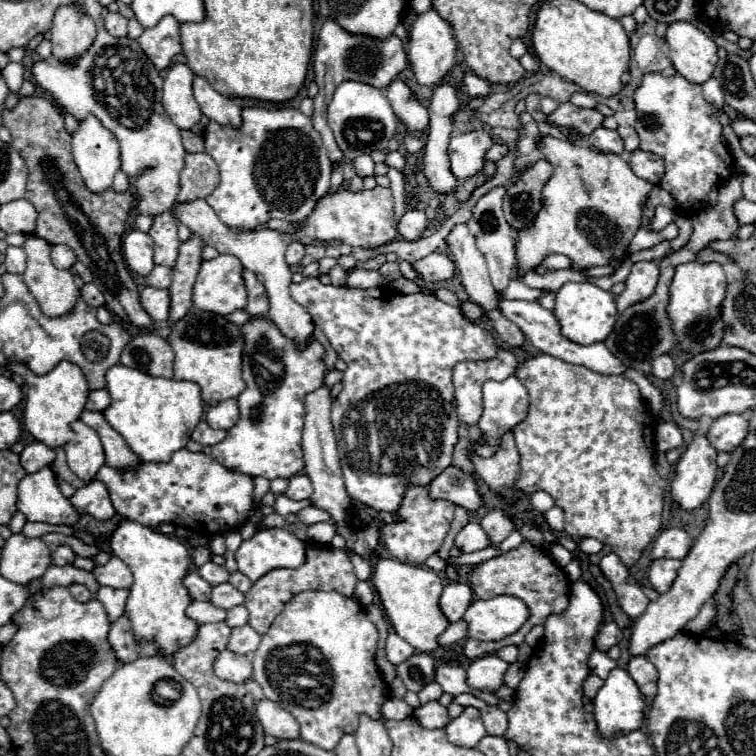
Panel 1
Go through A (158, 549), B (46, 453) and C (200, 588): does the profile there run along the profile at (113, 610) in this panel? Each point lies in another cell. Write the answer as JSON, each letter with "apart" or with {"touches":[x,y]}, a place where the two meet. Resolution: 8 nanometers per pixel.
{"A":{"touches":[126,601]},"B":"apart","C":"apart"}

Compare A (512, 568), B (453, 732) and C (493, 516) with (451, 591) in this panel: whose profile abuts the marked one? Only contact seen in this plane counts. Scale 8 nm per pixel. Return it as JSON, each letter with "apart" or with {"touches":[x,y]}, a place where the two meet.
{"A":{"touches":[471,588]},"B":"apart","C":"apart"}

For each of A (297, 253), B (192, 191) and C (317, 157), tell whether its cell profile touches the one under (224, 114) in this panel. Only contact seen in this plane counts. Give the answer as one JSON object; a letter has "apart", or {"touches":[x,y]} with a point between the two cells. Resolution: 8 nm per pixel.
{"A":"apart","B":"apart","C":{"touches":[230,125]}}

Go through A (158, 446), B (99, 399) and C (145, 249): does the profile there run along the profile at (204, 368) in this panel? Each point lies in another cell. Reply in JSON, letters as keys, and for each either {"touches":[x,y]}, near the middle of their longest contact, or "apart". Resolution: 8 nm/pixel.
{"A":{"touches":[196,384]},"B":"apart","C":"apart"}

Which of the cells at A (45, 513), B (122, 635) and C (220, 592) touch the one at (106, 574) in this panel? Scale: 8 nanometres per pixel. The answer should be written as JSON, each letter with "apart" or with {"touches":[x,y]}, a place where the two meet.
{"A":"apart","B":"apart","C":"apart"}

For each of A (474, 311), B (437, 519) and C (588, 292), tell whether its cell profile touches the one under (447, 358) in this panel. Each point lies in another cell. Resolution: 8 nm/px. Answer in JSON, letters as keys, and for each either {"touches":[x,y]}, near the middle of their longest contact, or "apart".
{"A":{"touches":[466,317]},"B":{"touches":[406,492]},"C":"apart"}

